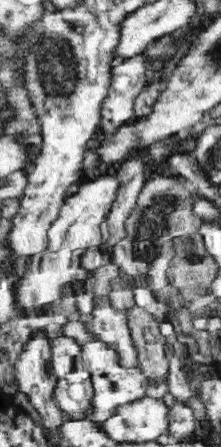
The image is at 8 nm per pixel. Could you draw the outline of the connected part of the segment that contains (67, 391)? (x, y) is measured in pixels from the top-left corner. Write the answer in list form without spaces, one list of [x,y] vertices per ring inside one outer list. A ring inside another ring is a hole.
[[[77,357],[73,370],[59,378],[56,385],[57,403],[70,419],[80,420],[93,396],[90,372],[82,367],[81,357]]]

